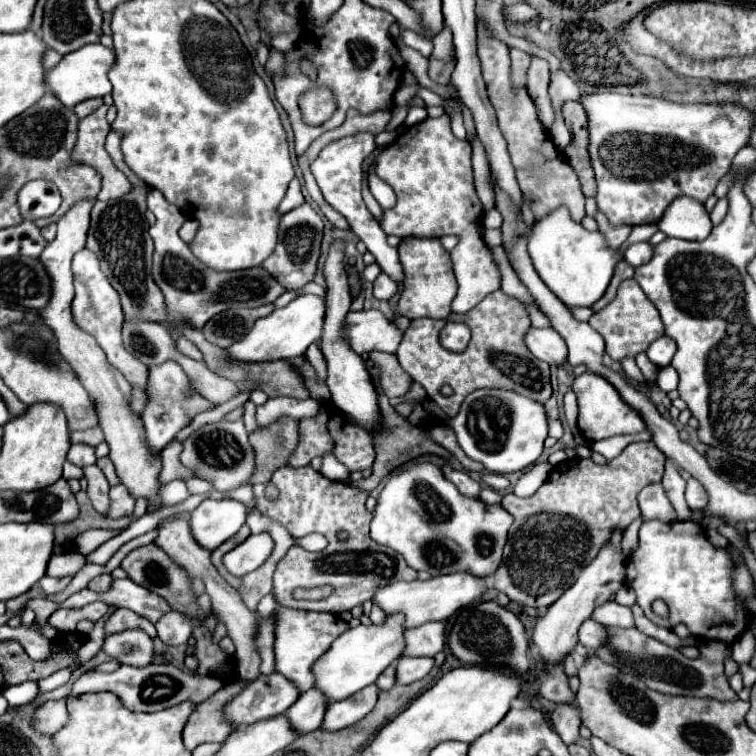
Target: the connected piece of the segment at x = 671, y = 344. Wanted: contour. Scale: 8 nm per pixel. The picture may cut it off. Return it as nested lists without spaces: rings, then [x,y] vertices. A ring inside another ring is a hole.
[[[667,335],[659,337],[657,341],[653,341],[647,349],[647,357],[657,365],[657,367],[667,367],[671,363],[675,355],[675,341]]]

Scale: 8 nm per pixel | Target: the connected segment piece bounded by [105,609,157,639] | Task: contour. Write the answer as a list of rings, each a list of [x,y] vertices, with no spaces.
[[[115,609],[115,613],[105,621],[105,635],[119,633],[119,631],[125,631],[125,629],[143,629],[145,633],[151,635],[151,639],[157,637],[155,625],[149,619],[137,615],[129,609]]]

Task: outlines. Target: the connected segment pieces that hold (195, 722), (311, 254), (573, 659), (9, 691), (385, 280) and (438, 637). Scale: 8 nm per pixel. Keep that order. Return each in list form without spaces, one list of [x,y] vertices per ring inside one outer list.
[[[237,687],[219,689],[213,697],[197,705],[197,709],[191,713],[189,723],[185,723],[183,729],[183,743],[189,751],[193,751],[201,743],[223,743],[227,739],[233,727],[223,721],[221,709],[227,701],[231,701],[237,691]]]
[[[303,203],[301,207],[285,213],[281,217],[279,225],[279,241],[271,257],[263,261],[263,269],[281,281],[287,291],[303,289],[307,283],[313,281],[317,273],[317,261],[321,255],[321,239],[323,239],[323,219],[317,215],[309,203]]]
[[[569,653],[569,655],[565,657],[565,673],[567,673],[567,675],[575,675],[577,669],[581,667],[581,663],[583,663],[583,659],[581,659],[577,653]]]
[[[7,685],[1,695],[9,701],[9,705],[23,705],[29,703],[37,697],[39,693],[39,685]]]
[[[381,273],[373,283],[373,293],[375,293],[377,299],[385,299],[387,301],[387,299],[393,297],[395,291],[397,291],[397,283],[393,279],[389,279],[385,273]]]
[[[425,623],[405,631],[405,649],[401,657],[435,657],[445,647],[445,625]]]

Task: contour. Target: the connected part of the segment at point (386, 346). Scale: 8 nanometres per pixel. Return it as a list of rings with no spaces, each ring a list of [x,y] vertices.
[[[379,309],[351,311],[345,323],[349,343],[359,355],[365,351],[395,353],[403,337],[403,331],[395,325],[395,321],[387,319]]]

